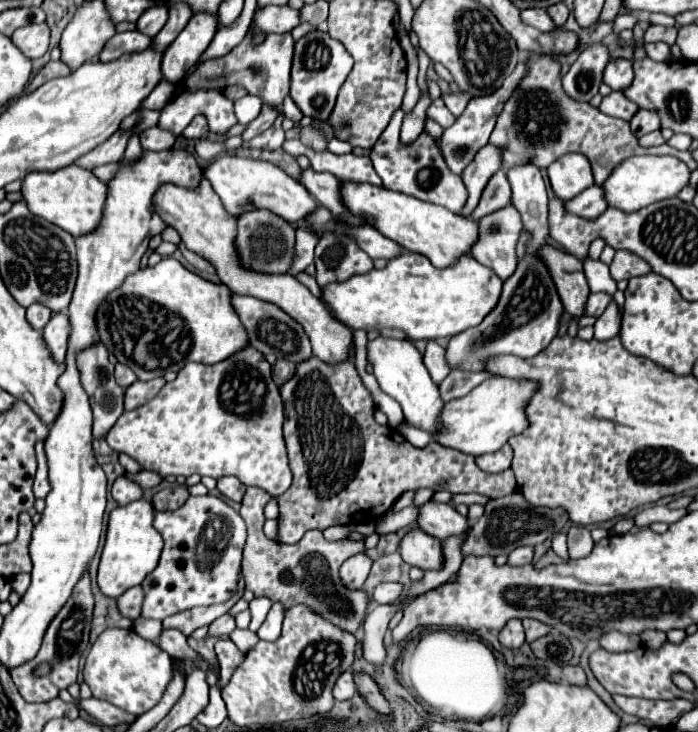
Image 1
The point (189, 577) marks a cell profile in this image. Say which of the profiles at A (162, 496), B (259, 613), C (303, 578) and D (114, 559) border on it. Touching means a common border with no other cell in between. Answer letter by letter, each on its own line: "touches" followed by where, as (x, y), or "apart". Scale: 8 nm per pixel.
A: touches (174, 509)
B: apart
C: touches (245, 540)
D: touches (161, 549)

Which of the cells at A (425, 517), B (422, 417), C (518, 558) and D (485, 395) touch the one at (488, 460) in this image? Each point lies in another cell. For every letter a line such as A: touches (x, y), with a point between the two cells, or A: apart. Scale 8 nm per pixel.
A: apart
B: apart
C: apart
D: touches (491, 452)

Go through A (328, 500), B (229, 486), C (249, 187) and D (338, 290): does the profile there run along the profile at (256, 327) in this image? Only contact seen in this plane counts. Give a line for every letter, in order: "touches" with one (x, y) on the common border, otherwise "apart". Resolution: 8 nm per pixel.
A: touches (303, 359)
B: apart
C: apart
D: apart

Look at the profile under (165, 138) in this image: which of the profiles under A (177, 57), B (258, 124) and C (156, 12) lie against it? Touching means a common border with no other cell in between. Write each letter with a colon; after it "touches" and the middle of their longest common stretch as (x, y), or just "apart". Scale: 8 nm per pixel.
A: apart
B: apart
C: apart

